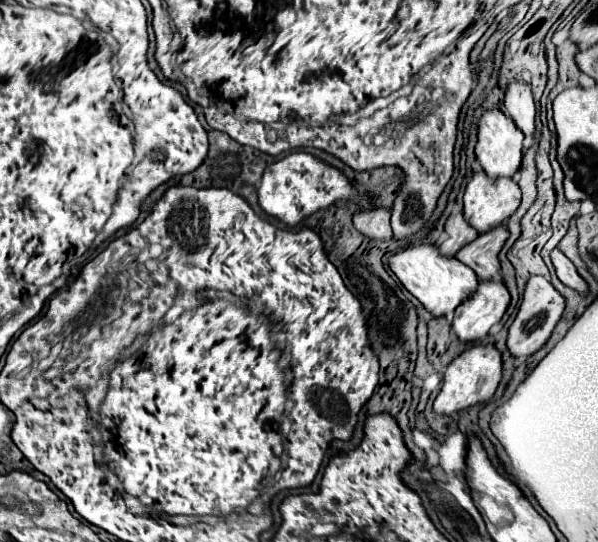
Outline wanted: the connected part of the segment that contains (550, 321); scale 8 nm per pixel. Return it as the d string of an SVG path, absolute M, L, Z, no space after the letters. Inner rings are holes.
M533 276L529 282L527 282L527 288L523 292L523 300L521 300L521 306L517 310L517 316L513 318L509 330L507 330L507 350L511 356L519 358L519 356L531 356L535 354L551 336L553 332L553 326L561 320L561 314L563 314L563 308L565 308L565 300L563 296L553 288L551 282L547 282L543 276Z

